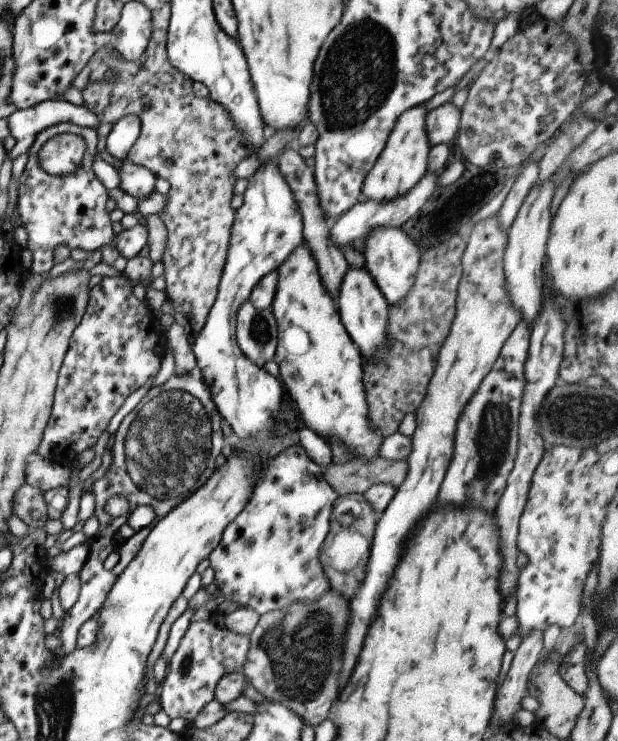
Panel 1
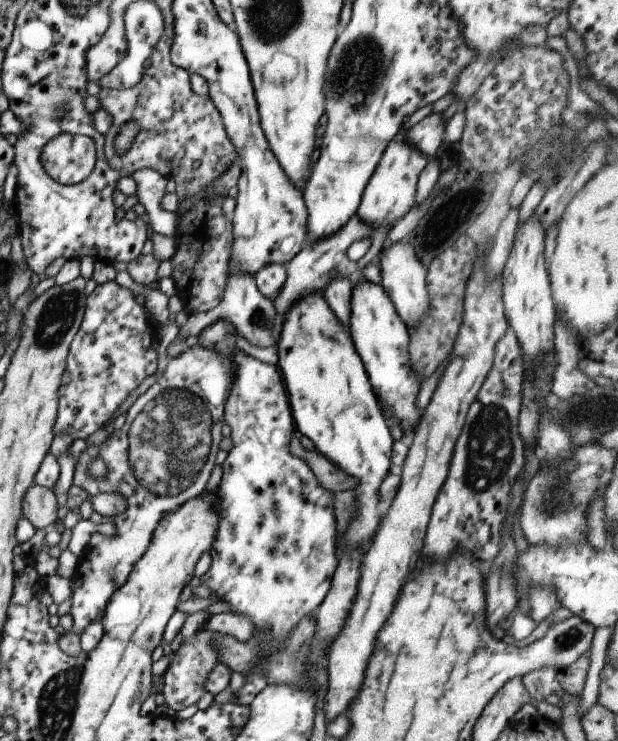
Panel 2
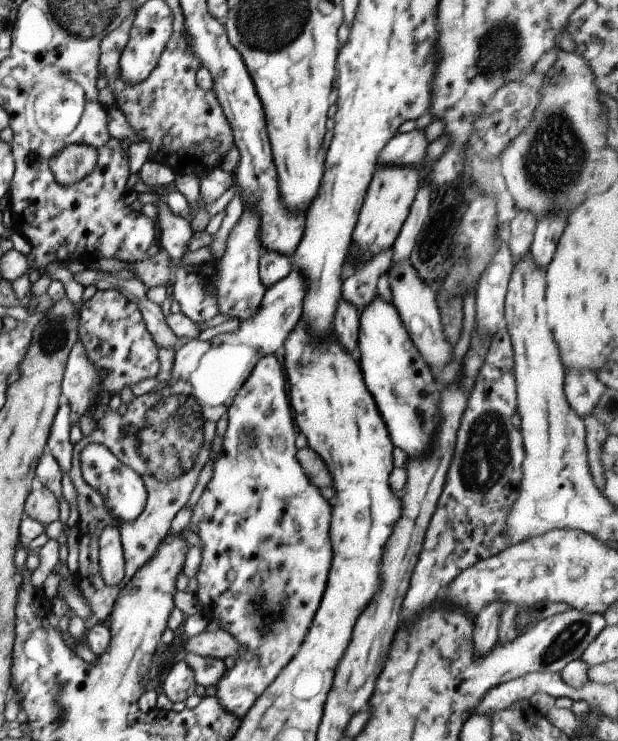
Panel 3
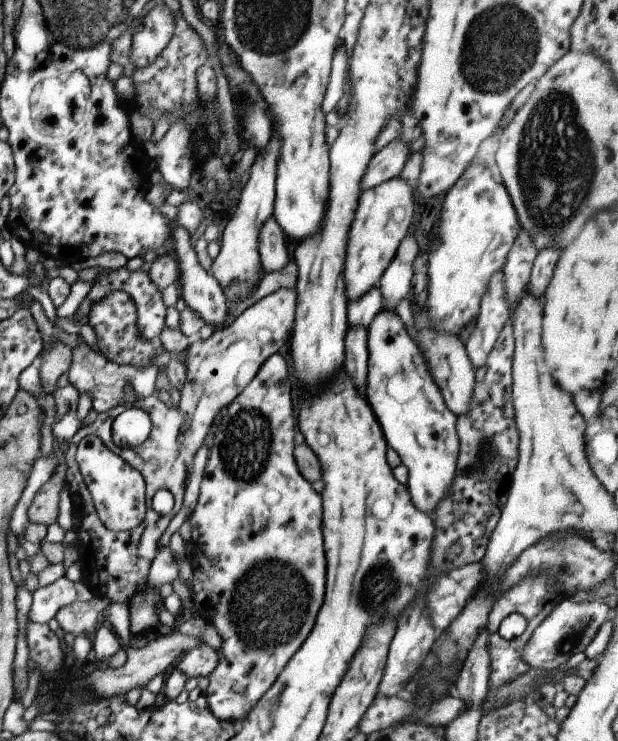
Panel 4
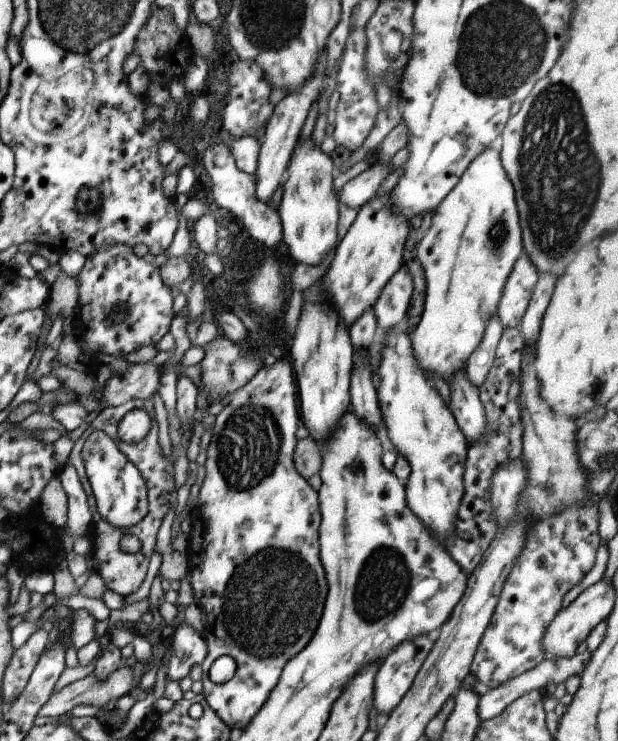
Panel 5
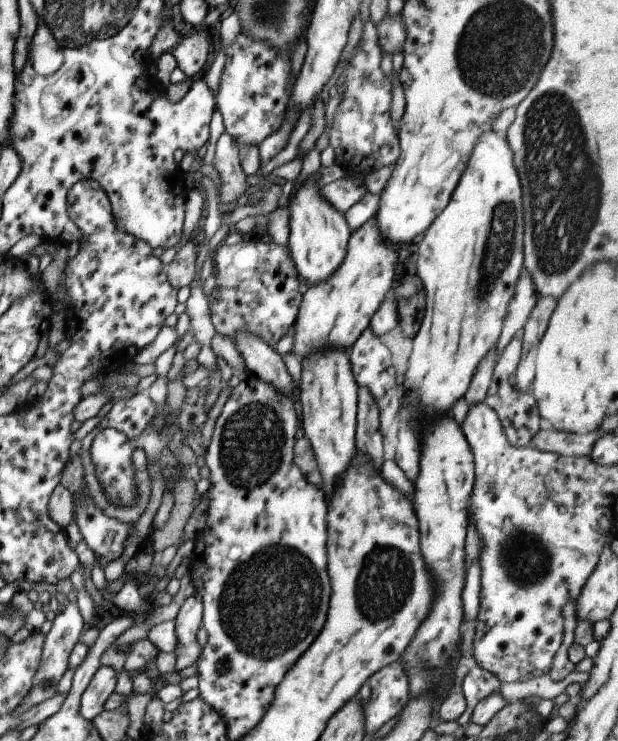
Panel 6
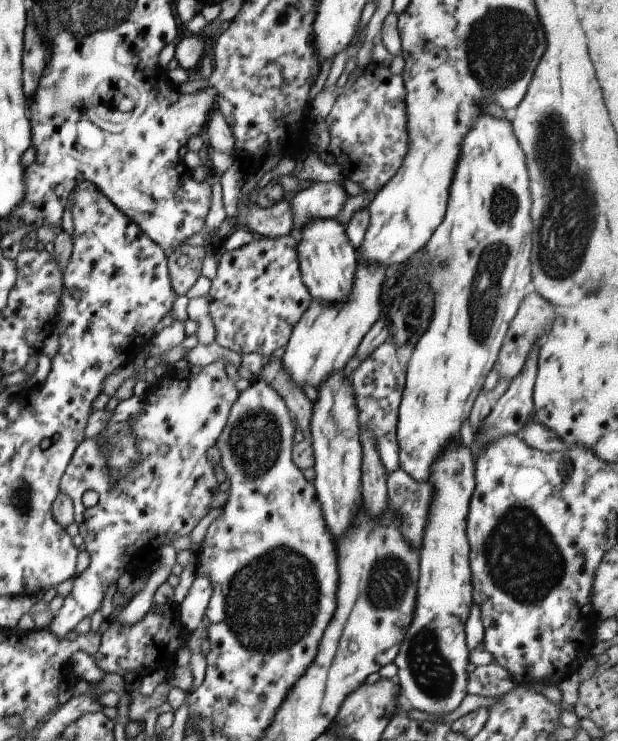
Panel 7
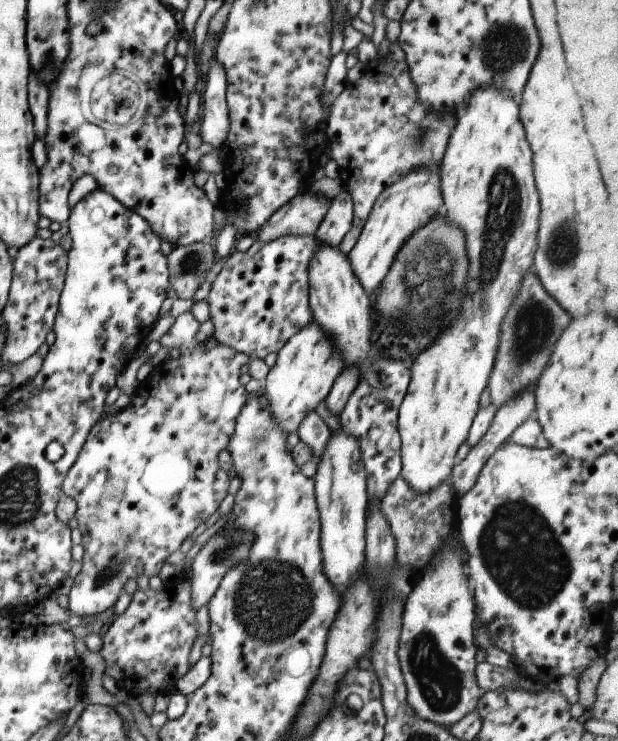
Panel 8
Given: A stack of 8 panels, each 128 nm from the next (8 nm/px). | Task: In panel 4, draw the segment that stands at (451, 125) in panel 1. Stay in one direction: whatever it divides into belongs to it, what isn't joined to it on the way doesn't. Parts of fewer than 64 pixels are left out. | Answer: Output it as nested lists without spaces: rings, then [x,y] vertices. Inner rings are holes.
[[[399,138],[385,144],[368,162],[360,182],[360,192],[397,177],[410,154],[409,145]]]

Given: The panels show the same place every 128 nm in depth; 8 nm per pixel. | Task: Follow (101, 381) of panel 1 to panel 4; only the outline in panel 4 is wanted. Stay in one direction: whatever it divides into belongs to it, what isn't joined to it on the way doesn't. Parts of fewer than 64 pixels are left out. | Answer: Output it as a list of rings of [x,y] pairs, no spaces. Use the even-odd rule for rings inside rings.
[[[116,290],[103,295],[97,302],[92,302],[86,316],[86,324],[93,329],[99,353],[105,359],[118,365],[131,365],[138,369],[151,366],[155,357],[155,341],[140,337],[136,325],[136,306],[131,297],[122,290]]]

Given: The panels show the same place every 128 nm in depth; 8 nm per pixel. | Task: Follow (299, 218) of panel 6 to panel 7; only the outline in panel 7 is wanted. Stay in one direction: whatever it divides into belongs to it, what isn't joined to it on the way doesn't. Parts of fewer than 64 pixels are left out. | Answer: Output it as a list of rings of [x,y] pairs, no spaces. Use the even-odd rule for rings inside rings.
[[[328,218],[328,219],[313,219],[306,222],[306,225],[302,226],[302,229],[299,229],[298,232],[295,234],[296,239],[296,253],[297,253],[297,262],[298,262],[298,269],[301,275],[302,283],[305,285],[307,292],[311,295],[312,299],[317,299],[318,301],[325,301],[328,303],[332,303],[337,301],[339,304],[341,301],[346,299],[348,295],[349,289],[351,288],[353,273],[356,267],[356,250],[351,246],[349,239],[347,238],[344,226],[335,219]]]

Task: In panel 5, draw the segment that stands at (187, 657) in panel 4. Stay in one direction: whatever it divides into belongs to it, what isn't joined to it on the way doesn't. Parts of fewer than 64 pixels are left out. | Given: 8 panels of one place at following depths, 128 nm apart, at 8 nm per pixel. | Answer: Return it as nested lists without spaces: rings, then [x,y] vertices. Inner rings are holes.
[[[185,620],[177,625],[171,632],[171,648],[169,648],[169,660],[167,660],[167,681],[178,681],[187,676],[191,666],[201,664],[206,657],[207,647],[201,633],[189,627]]]

